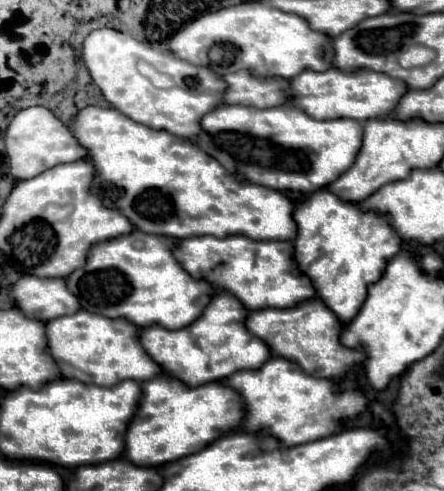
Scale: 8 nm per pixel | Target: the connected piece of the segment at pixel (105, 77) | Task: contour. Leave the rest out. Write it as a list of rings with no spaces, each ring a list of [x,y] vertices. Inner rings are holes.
[[[93,30],[83,42],[81,58],[105,100],[121,114],[153,130],[167,130],[193,140],[201,132],[199,120],[223,104],[225,82],[207,66],[193,66],[171,52],[153,50],[121,30]]]

